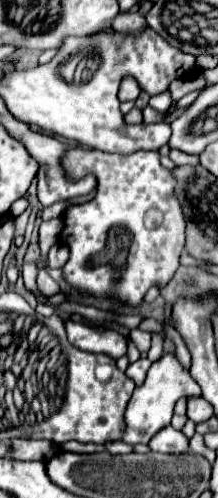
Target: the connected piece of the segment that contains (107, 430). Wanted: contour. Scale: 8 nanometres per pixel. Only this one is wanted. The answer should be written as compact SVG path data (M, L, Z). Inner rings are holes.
M53 315L49 319L41 317L41 323L51 329L51 333L59 339L61 353L67 365L65 373L65 385L63 385L63 405L51 413L45 421L35 425L35 433L25 433L23 437L37 437L37 439L49 439L57 445L65 441L79 441L79 443L107 443L117 441L123 435L123 413L129 403L129 397L135 389L133 381L125 377L123 371L115 367L115 361L105 355L95 355L89 351L81 351L69 345L65 337L63 319L59 315Z

